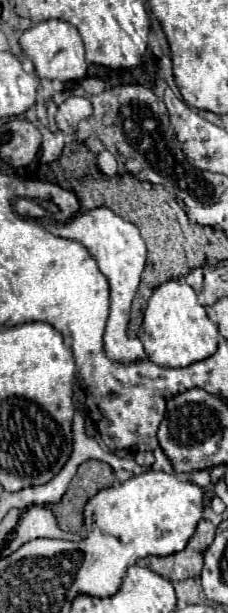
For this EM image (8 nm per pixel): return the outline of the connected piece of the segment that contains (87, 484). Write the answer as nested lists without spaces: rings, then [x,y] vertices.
[[[85,461],[77,469],[69,491],[61,503],[51,505],[49,509],[57,515],[57,523],[63,531],[79,531],[83,527],[83,507],[85,503],[101,489],[113,485],[113,469],[103,461]]]

